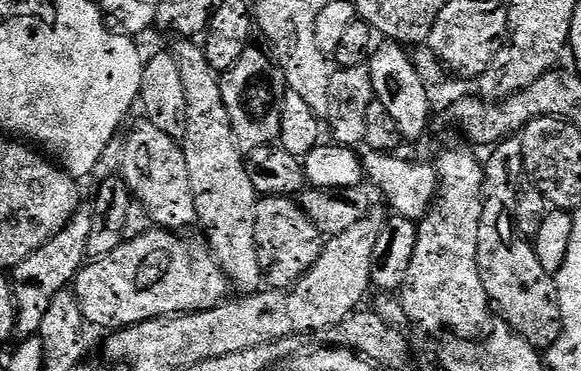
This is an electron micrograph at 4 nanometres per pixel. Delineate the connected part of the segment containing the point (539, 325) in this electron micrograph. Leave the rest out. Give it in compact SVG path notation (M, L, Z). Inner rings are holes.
M520 135L508 136L506 140L492 145L489 161L484 161L485 191L481 205L483 214L479 222L479 250L477 261L483 278L484 288L489 294L492 307L502 316L504 323L518 332L529 344L548 346L554 344L562 330L561 307L559 306L556 279L541 265L537 249L526 237L521 235L517 226L517 193L526 175L525 155Z

